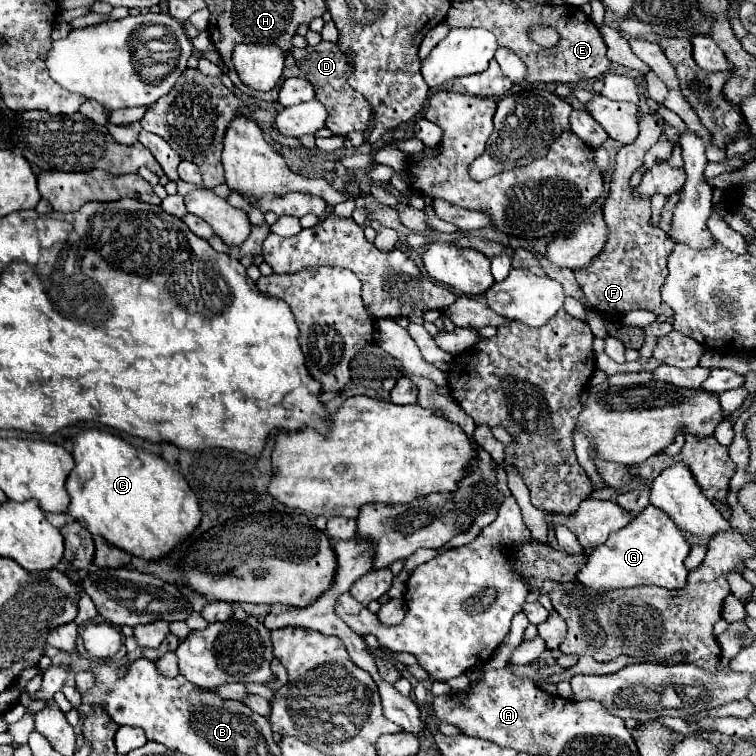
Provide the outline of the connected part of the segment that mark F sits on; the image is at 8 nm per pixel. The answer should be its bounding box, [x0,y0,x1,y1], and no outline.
[574,114,674,318]

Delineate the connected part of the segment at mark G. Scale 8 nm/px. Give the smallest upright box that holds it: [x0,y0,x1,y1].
[578,506,690,590]

